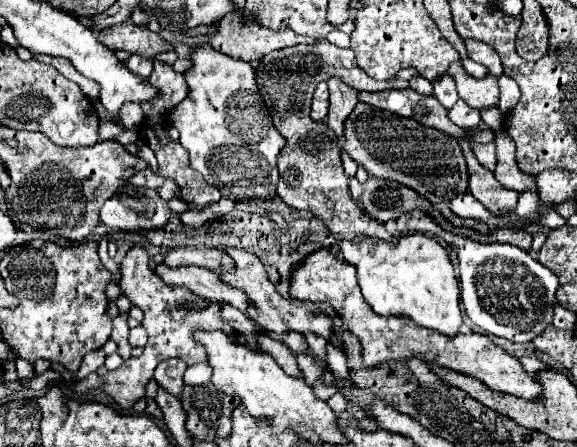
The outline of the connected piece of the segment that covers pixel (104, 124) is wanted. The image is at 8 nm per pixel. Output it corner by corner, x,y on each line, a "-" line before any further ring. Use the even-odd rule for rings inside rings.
100,121
100,133
98,133
100,141
112,139
112,137
118,135
118,133
122,133
122,127
120,127
120,125
116,125
116,123
112,123
112,121

